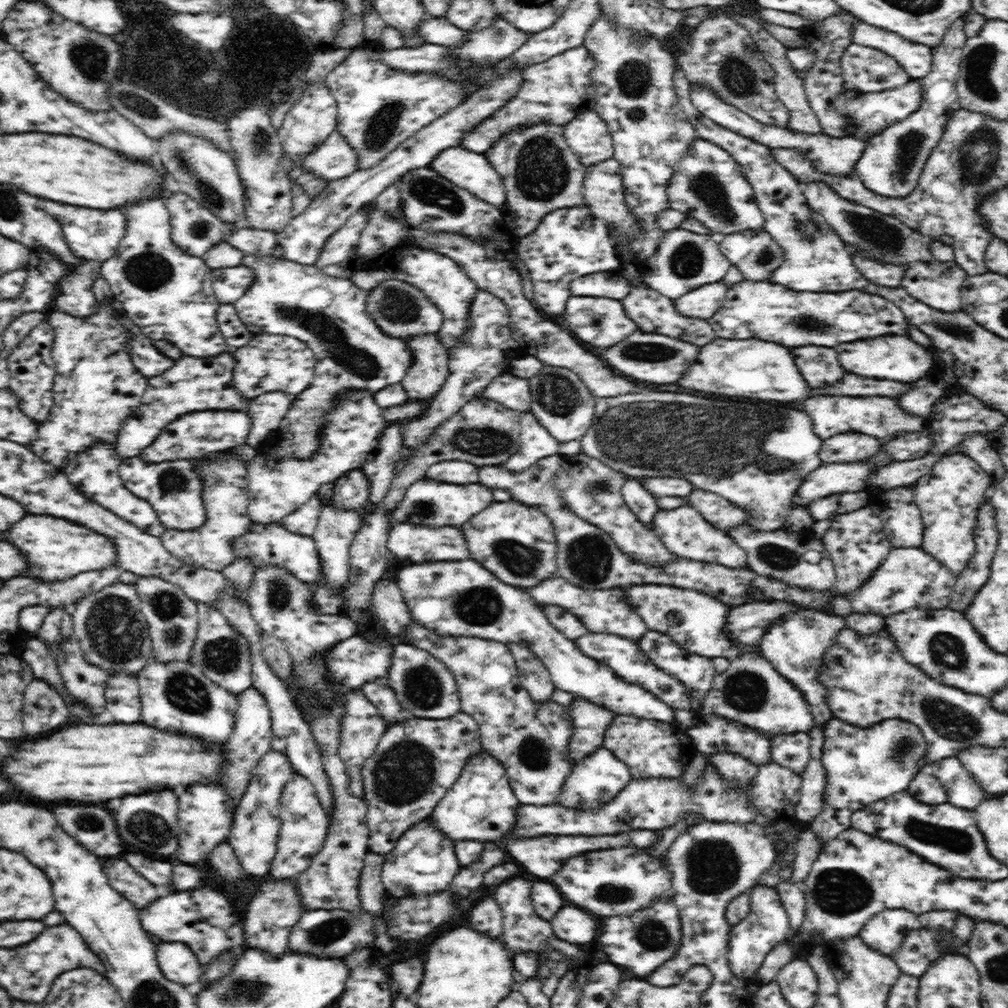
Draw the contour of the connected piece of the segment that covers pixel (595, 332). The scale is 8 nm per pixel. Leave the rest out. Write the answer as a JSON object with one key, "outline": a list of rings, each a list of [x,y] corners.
{"outline":[[[572,295],[567,302],[564,312],[564,322],[574,332],[574,336],[586,344],[592,344],[596,348],[612,348],[614,344],[620,344],[624,338],[628,338],[632,332],[636,332],[636,324],[626,318],[622,304],[612,298],[579,297]]]}

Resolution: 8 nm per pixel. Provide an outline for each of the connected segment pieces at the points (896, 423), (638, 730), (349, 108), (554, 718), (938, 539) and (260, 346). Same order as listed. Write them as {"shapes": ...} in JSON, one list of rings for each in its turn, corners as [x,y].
{"shapes":[[[[811,396],[804,402],[804,410],[812,419],[814,433],[824,441],[845,433],[859,433],[880,440],[898,436],[900,433],[920,433],[927,429],[924,417],[910,415],[893,398],[882,396]]],[[[626,714],[615,715],[604,734],[603,746],[614,753],[614,756],[625,762],[631,773],[631,779],[654,779],[662,776],[666,779],[678,779],[687,769],[687,764],[693,759],[697,748],[694,740],[688,732],[682,731],[678,726],[668,722],[654,722],[654,720],[644,720],[636,716]]],[[[378,46],[354,49],[338,66],[333,67],[324,80],[337,102],[336,130],[358,153],[358,169],[378,164],[403,140],[428,126],[434,118],[440,118],[456,108],[464,96],[474,90],[474,83],[468,80],[444,80],[440,74],[434,76],[428,72],[400,72],[376,59],[372,52],[378,50]]],[[[414,621],[400,636],[401,642],[427,650],[452,672],[461,711],[478,723],[483,750],[504,766],[520,805],[558,805],[562,786],[574,766],[574,761],[567,759],[573,731],[567,707],[553,700],[534,702],[516,678],[512,651],[501,642],[472,636],[440,636]]],[[[954,453],[953,455],[944,455],[943,457],[940,457],[939,461],[936,462],[936,464],[931,468],[931,471],[928,474],[921,476],[912,486],[914,496],[916,498],[915,502],[918,506],[920,506],[923,525],[925,526],[923,532],[924,542],[922,542],[922,550],[926,550],[928,554],[931,554],[934,558],[937,558],[945,568],[948,568],[954,576],[954,581],[956,581],[956,577],[965,570],[966,566],[968,566],[967,562],[974,556],[974,553],[976,552],[975,528],[976,518],[978,518],[978,508],[984,504],[986,495],[990,491],[990,486],[993,483],[994,481],[991,480],[990,476],[988,476],[988,473],[986,473],[986,471],[984,471],[984,469],[982,469],[982,467],[980,467],[980,465],[974,461],[974,459],[968,457],[966,454]]],[[[254,335],[246,346],[232,348],[236,360],[234,384],[244,398],[256,398],[264,392],[280,391],[284,394],[300,394],[308,388],[314,376],[316,358],[309,346],[297,338],[282,335]]]]}

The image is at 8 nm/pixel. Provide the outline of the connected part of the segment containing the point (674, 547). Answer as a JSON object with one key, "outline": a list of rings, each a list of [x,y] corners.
{"outline":[[[680,506],[674,510],[659,509],[650,527],[672,554],[698,562],[716,563],[728,569],[749,569],[744,550],[722,530],[708,524],[692,506]]]}

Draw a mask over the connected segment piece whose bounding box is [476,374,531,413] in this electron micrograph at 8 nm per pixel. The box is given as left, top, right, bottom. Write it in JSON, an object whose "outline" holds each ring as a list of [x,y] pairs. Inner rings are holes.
{"outline":[[[510,374],[498,376],[492,380],[492,384],[476,396],[492,398],[492,400],[510,408],[510,410],[521,412],[530,411],[530,387],[527,379],[516,378]]]}

